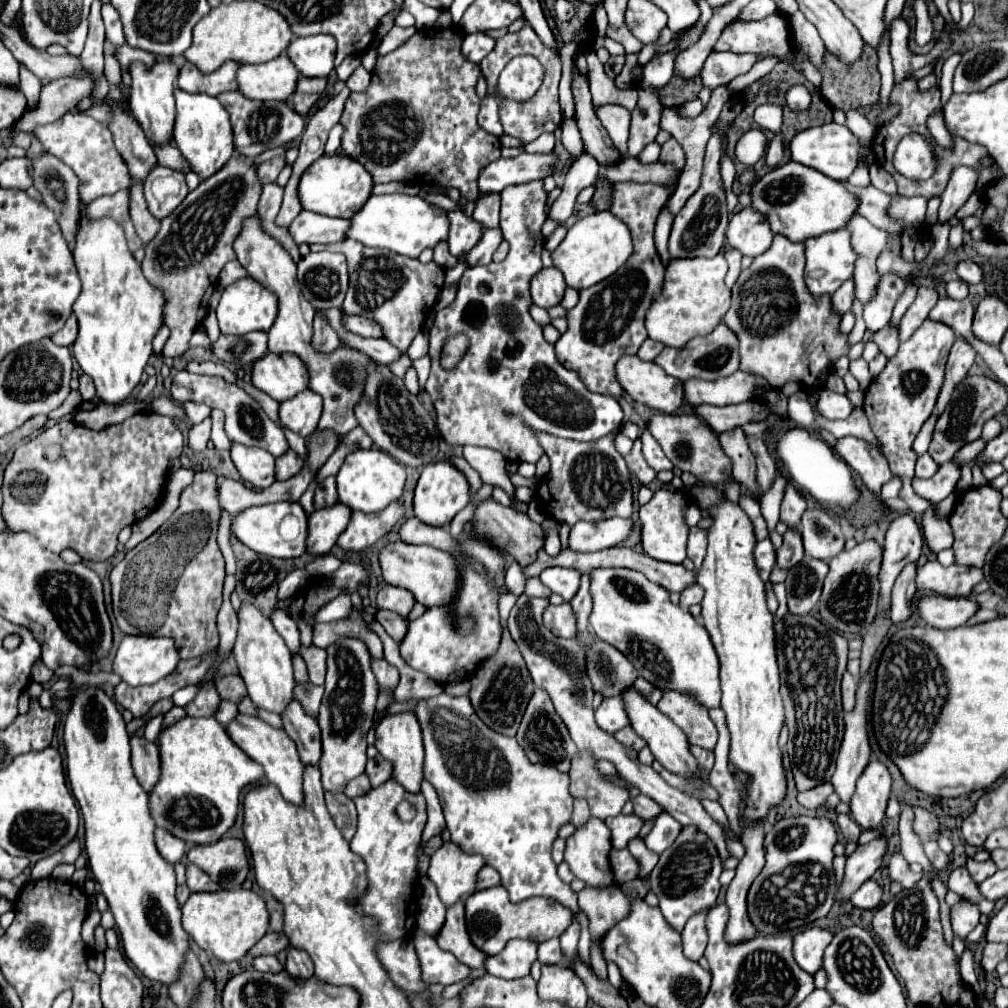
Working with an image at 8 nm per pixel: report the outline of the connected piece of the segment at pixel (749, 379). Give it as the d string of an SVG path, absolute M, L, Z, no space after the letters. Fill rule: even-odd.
M734 372L728 378L722 378L718 382L702 382L698 378L684 382L684 394L686 402L698 406L698 404L712 404L712 406L728 406L728 404L740 404L752 398L754 386L770 388L766 380L754 374L746 372Z

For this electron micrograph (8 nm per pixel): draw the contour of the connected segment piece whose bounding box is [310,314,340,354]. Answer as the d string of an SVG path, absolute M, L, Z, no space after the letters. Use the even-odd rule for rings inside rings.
M318 314L314 316L314 336L310 344L318 354L330 354L340 346L334 330L330 330L330 326L326 326L326 322Z

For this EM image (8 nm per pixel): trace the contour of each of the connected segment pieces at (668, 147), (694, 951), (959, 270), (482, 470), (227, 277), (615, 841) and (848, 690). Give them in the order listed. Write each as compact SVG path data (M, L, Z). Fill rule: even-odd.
M670 138L670 140L662 146L660 160L668 160L668 162L672 162L674 166L678 166L678 170L682 170L682 166L684 166L684 154L682 154L682 148L678 146L678 142L674 142L674 138Z
M706 912L702 914L696 914L694 918L690 918L690 922L686 924L686 928L682 930L682 948L684 948L684 956L688 960L700 960L702 954L704 954L704 948L706 948L706 928L704 928L704 916Z
M964 260L956 266L956 274L966 282L966 284L980 284L984 280L984 274L980 266L974 260Z
M466 446L464 448L464 458L478 470L480 478L486 484L496 484L504 488L512 500L514 498L514 486L510 482L510 476L506 472L506 458L498 450L492 448L480 448L480 446Z
M232 260L222 268L218 284L220 284L220 288L226 288L228 284L232 284L236 278L242 278L242 276L246 276L246 270L240 266L238 260Z
M618 814L614 818L606 818L606 826L612 832L612 848L626 848L628 840L632 840L640 832L642 820Z
M844 672L844 678L842 678L842 706L844 706L844 712L850 712L854 708L854 694L856 694L856 678L850 672Z

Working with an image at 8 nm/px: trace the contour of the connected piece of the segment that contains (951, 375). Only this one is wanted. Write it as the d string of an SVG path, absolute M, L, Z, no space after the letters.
M956 338L954 346L952 346L952 352L950 352L950 358L946 362L944 384L940 388L940 394L938 394L938 400L936 400L936 408L934 408L934 412L938 416L948 406L948 402L950 402L956 386L962 382L962 378L968 376L968 370L974 364L974 356L976 356L976 352L972 350L972 346L966 344L962 338Z

